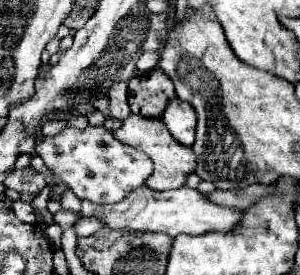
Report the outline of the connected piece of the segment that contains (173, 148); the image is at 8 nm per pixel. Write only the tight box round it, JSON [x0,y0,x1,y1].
[115,114,197,190]

